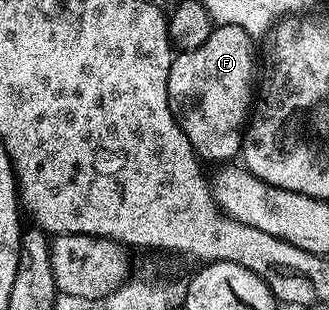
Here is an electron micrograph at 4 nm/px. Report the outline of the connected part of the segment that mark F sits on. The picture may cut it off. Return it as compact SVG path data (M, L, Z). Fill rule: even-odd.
M215 24L200 47L175 56L168 71L168 103L199 158L230 163L239 156L255 89L256 41L244 27Z

